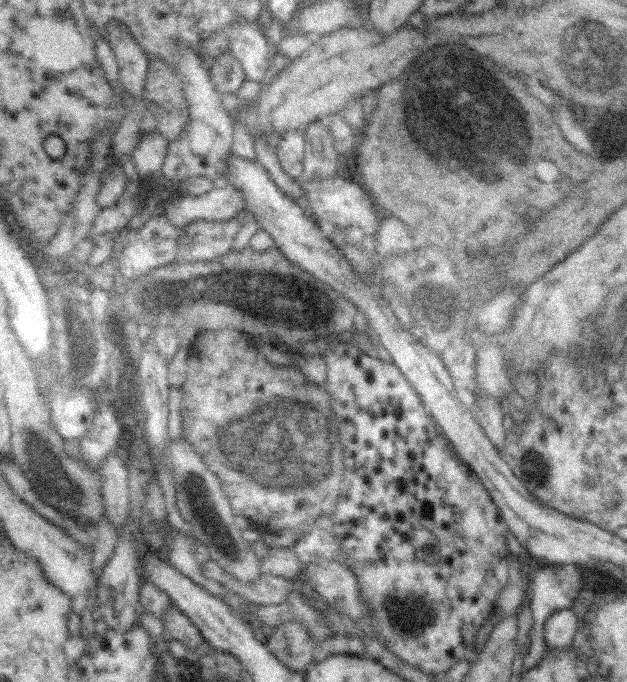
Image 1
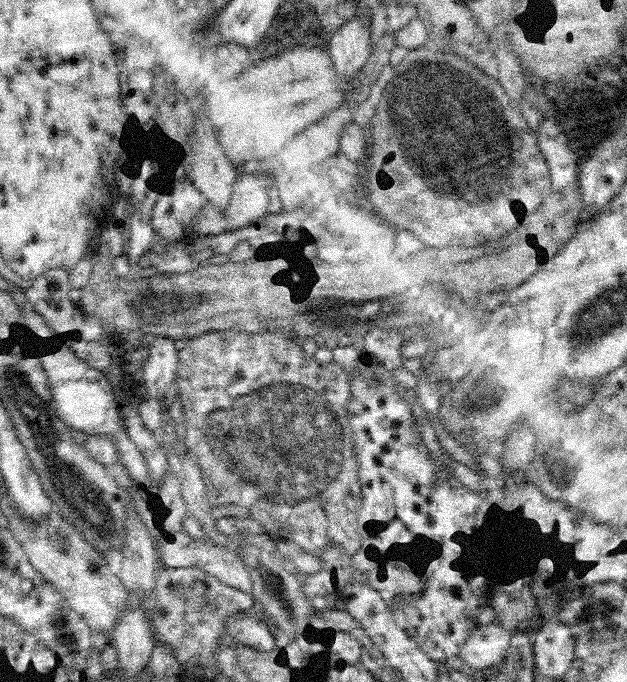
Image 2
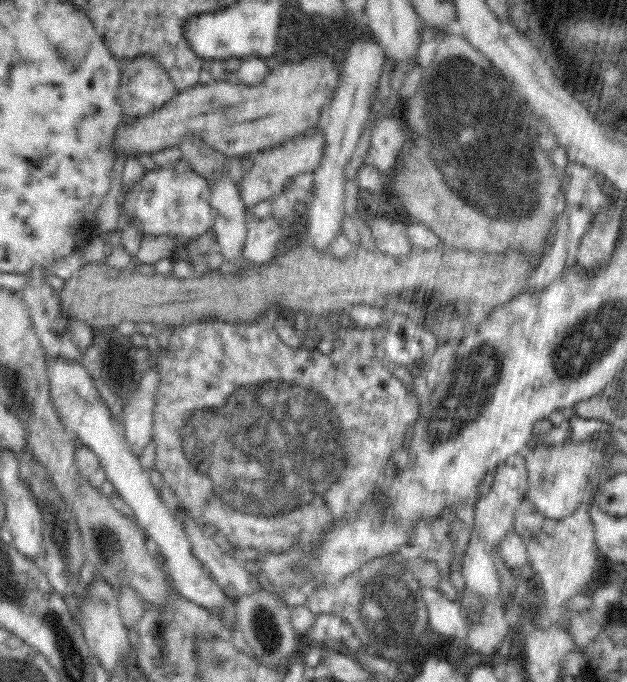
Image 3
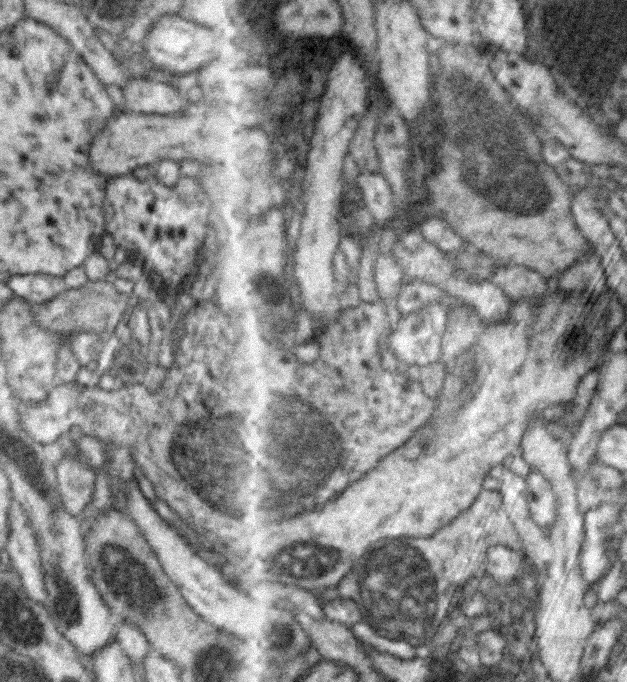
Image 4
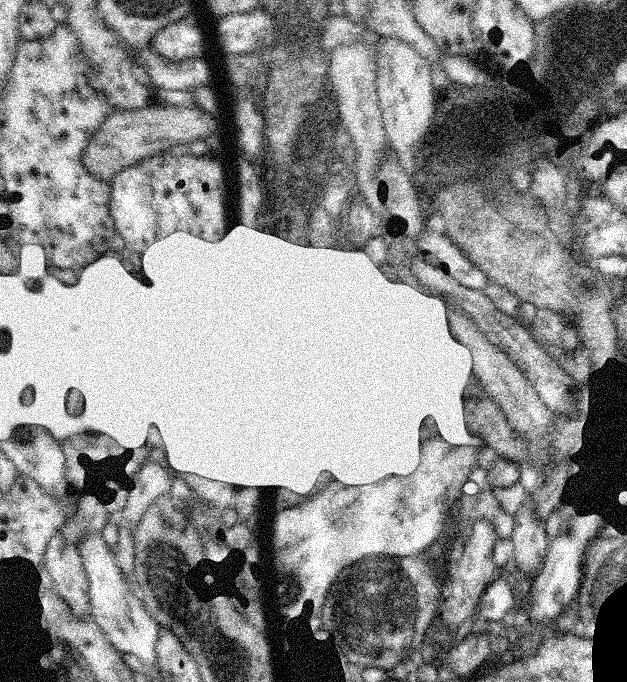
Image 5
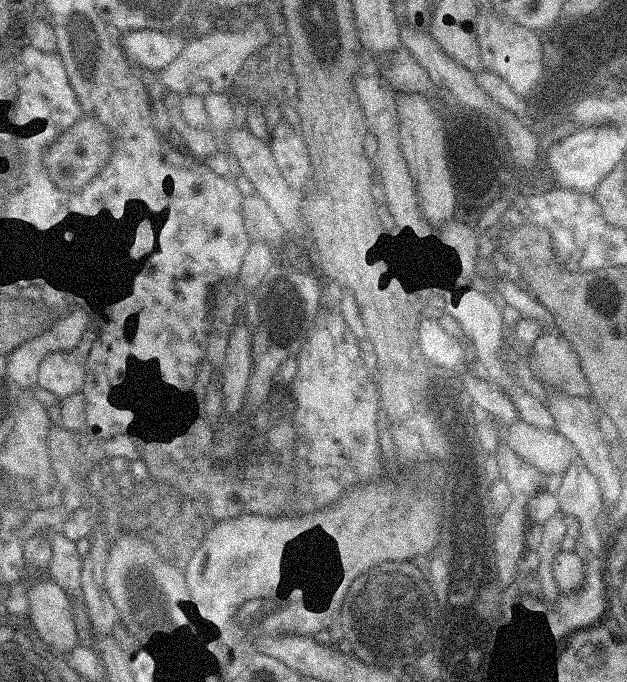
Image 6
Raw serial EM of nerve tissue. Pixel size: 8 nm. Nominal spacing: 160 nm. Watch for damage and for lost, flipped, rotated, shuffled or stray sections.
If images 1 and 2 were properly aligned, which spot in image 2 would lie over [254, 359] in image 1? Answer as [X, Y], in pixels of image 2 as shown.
[258, 356]

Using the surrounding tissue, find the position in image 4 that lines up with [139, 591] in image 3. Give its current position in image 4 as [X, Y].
[139, 598]

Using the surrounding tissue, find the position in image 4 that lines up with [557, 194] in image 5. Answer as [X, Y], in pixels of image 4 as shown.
[574, 184]

